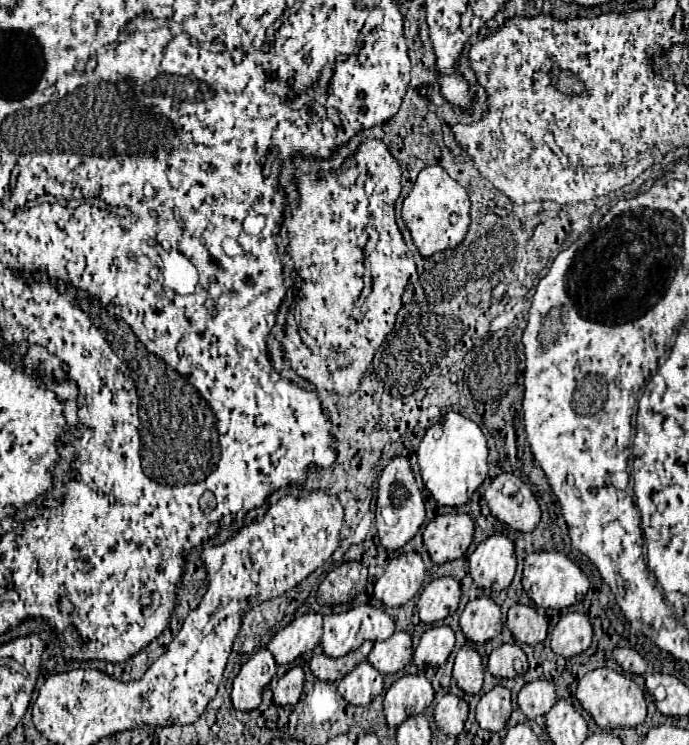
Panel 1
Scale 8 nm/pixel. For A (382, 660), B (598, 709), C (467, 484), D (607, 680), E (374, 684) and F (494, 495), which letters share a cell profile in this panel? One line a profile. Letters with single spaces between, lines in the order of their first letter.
A
B D
C
E
F

